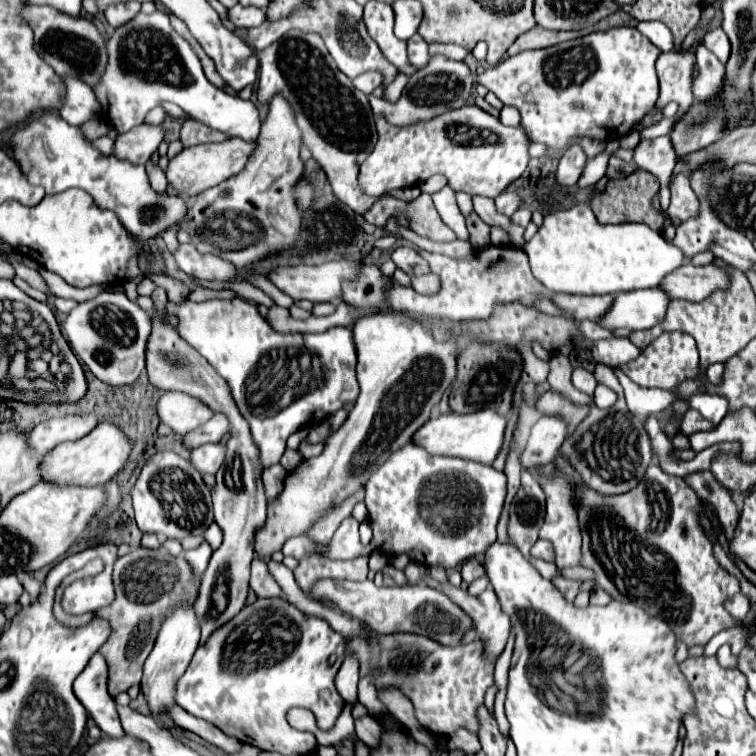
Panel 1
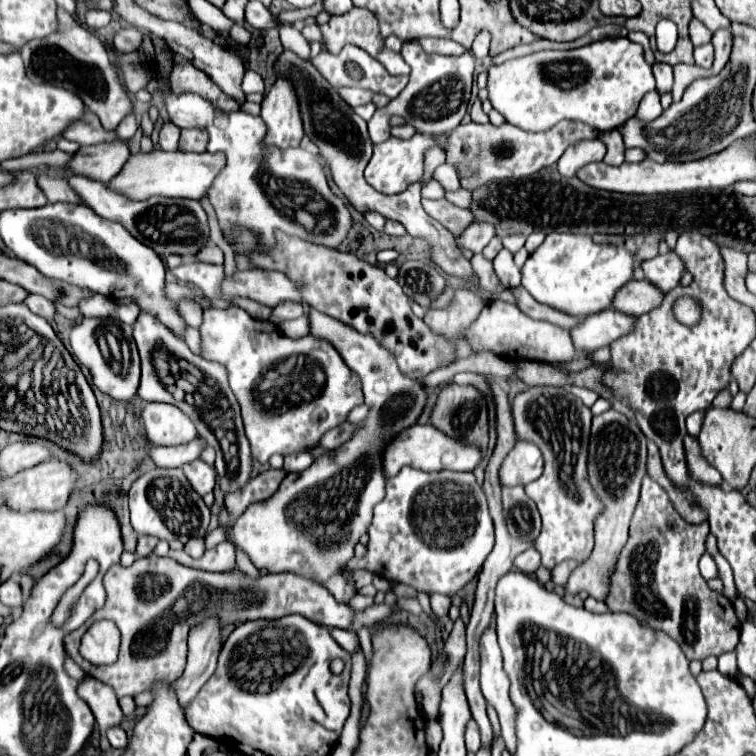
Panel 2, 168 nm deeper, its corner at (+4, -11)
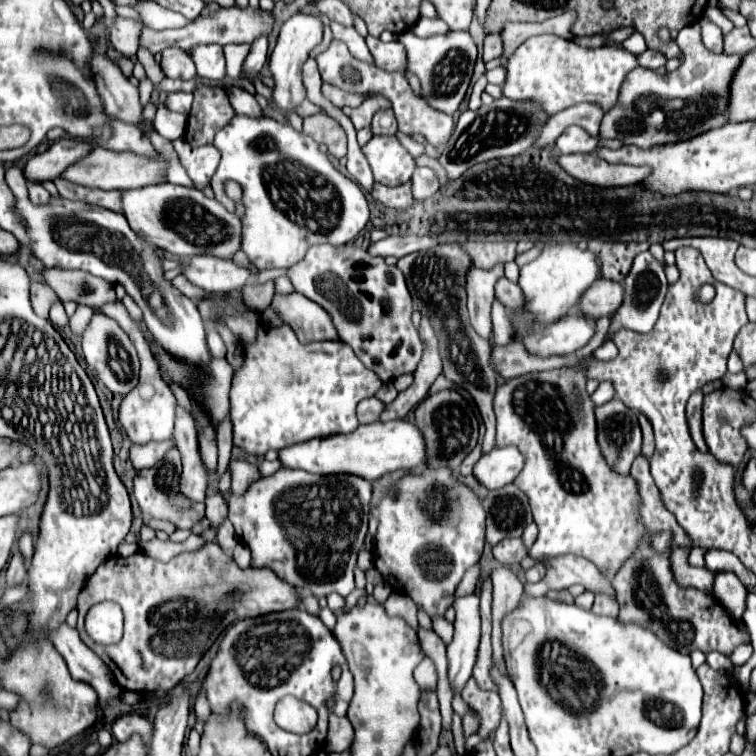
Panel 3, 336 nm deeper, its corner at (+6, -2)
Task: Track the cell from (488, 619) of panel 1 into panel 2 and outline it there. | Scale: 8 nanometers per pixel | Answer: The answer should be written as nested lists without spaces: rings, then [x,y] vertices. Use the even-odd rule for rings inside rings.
[[[488,626],[484,634],[480,636],[480,688],[488,704],[492,704],[498,712],[500,726],[502,726],[502,738],[506,742],[506,748],[514,754],[516,748],[516,734],[514,734],[514,716],[516,708],[512,708],[510,696],[508,696],[508,676],[502,668],[502,656],[496,642],[496,630]]]

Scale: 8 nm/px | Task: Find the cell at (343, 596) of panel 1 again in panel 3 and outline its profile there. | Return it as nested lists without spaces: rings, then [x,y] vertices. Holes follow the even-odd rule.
[[[208,537],[200,549],[178,553],[168,563],[154,561],[140,551],[126,559],[110,557],[96,569],[78,595],[78,631],[82,641],[98,657],[110,661],[128,691],[170,691],[196,669],[202,655],[234,621],[286,611],[298,605],[300,595],[296,589],[278,579],[274,571],[254,567],[240,569],[232,555],[224,553],[220,545]],[[106,599],[118,603],[124,611],[124,635],[114,645],[94,643],[84,629],[88,609]]]

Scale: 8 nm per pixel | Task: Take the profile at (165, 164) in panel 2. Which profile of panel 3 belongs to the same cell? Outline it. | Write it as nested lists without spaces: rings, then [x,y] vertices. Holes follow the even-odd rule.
[[[100,145],[92,147],[88,155],[66,167],[66,171],[62,173],[62,177],[74,185],[96,187],[96,189],[122,189],[122,191],[158,183],[164,175],[166,175],[166,159],[162,155],[158,159],[142,159],[134,153],[118,153],[104,149]]]

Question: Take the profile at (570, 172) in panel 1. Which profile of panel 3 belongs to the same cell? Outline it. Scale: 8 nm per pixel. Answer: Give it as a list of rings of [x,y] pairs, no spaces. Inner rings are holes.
[[[570,125],[556,141],[556,149],[560,153],[592,153],[596,145],[598,145],[598,139],[588,135],[578,125]]]

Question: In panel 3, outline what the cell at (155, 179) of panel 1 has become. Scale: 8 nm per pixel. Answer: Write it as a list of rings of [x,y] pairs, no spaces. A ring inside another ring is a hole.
[[[144,77],[144,79],[138,81],[138,91],[140,91],[140,103],[142,103],[142,105],[148,103],[150,95],[152,95],[152,89],[154,89],[154,83],[152,83],[148,77]]]

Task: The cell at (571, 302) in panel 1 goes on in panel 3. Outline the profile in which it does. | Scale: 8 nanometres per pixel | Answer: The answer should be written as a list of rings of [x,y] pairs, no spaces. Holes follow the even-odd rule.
[[[500,277],[496,283],[496,299],[506,307],[506,309],[518,309],[522,303],[522,291],[516,283],[508,281],[506,277]]]

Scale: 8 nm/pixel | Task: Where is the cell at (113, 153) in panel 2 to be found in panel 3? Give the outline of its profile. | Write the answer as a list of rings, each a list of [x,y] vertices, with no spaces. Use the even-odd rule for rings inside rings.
[[[64,137],[56,141],[50,149],[46,149],[40,155],[34,155],[28,159],[24,167],[24,177],[26,181],[32,183],[44,183],[44,181],[54,181],[60,177],[60,173],[70,165],[76,163],[86,151],[90,151],[90,143],[74,137]]]

